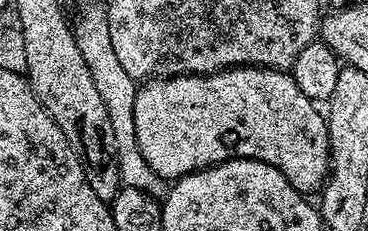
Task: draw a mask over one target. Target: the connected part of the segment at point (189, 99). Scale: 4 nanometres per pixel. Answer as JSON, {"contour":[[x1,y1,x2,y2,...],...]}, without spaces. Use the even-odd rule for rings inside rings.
{"contour":[[235,66,224,68,221,72,207,72,205,76,151,78,145,81,137,91,134,110,136,142,140,146,140,154,144,154,144,162,148,162,148,166,152,166,152,170,156,170,156,174,163,176,167,182,176,181,181,176,188,175,189,172,197,172,199,168,209,168,212,164,223,164,225,160,233,160,238,157,244,160,263,160,276,166,276,170,280,170,280,174,284,174,284,178,288,178,288,182,294,189,303,194,310,194,309,192,317,193,321,189,326,173,330,171,330,143,328,142,326,117,319,109,318,112,314,109,317,108,315,101,308,99,304,90,300,90,300,86,296,86,293,75,289,71,261,66]]}

